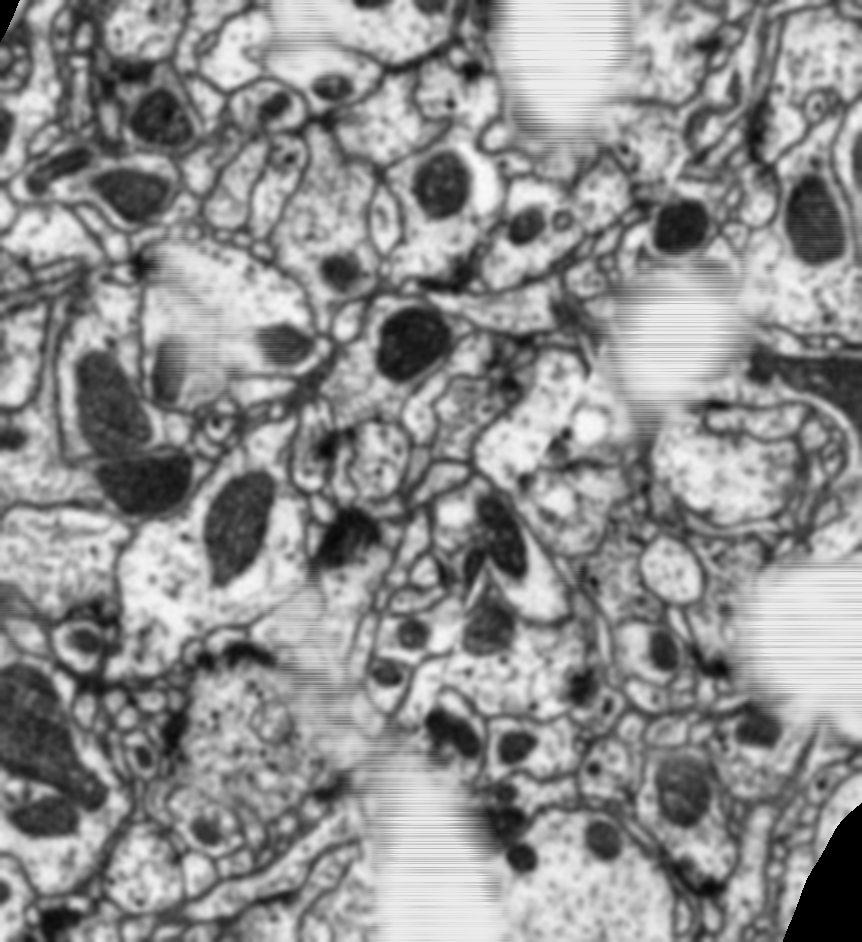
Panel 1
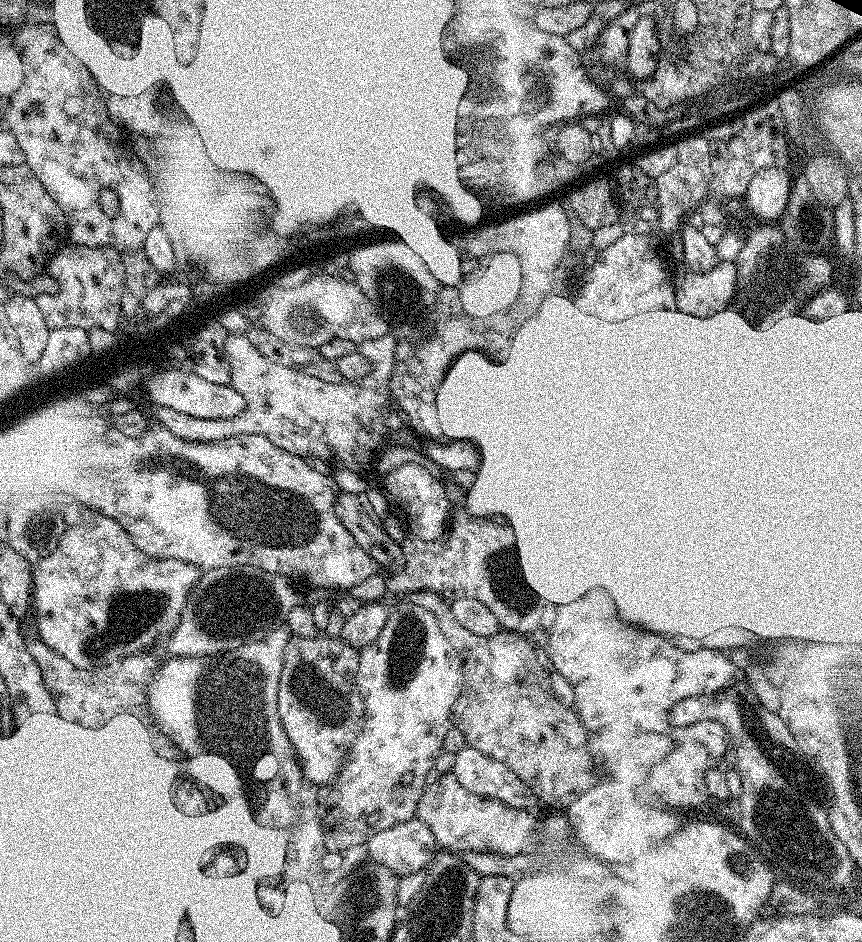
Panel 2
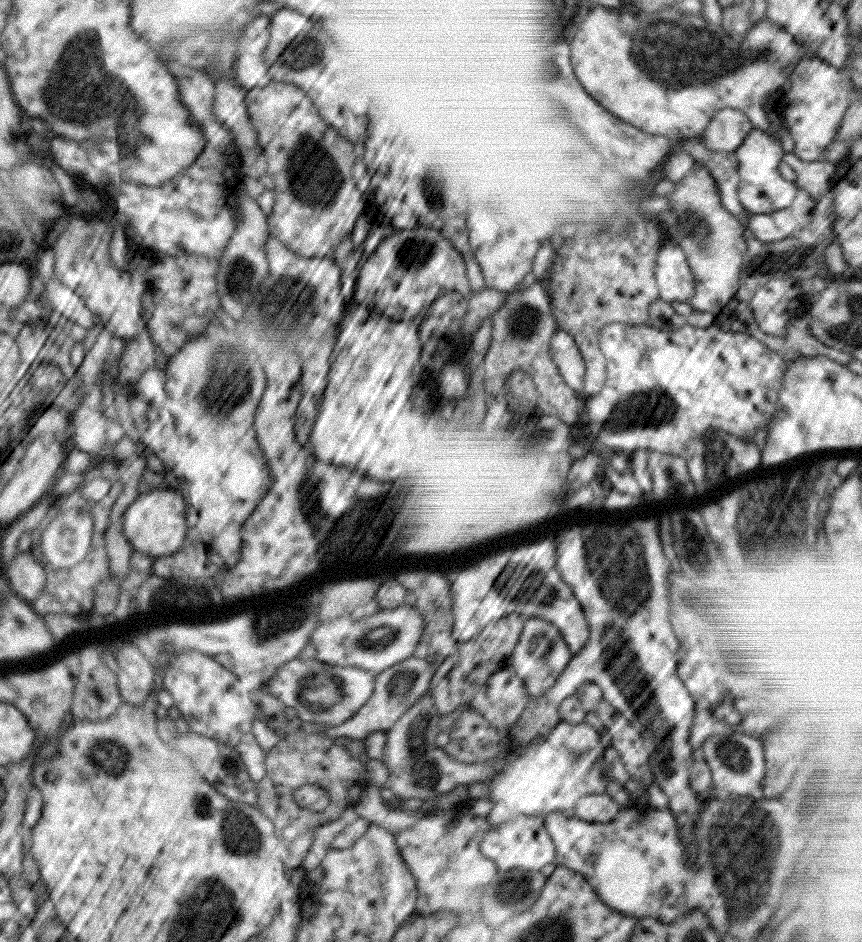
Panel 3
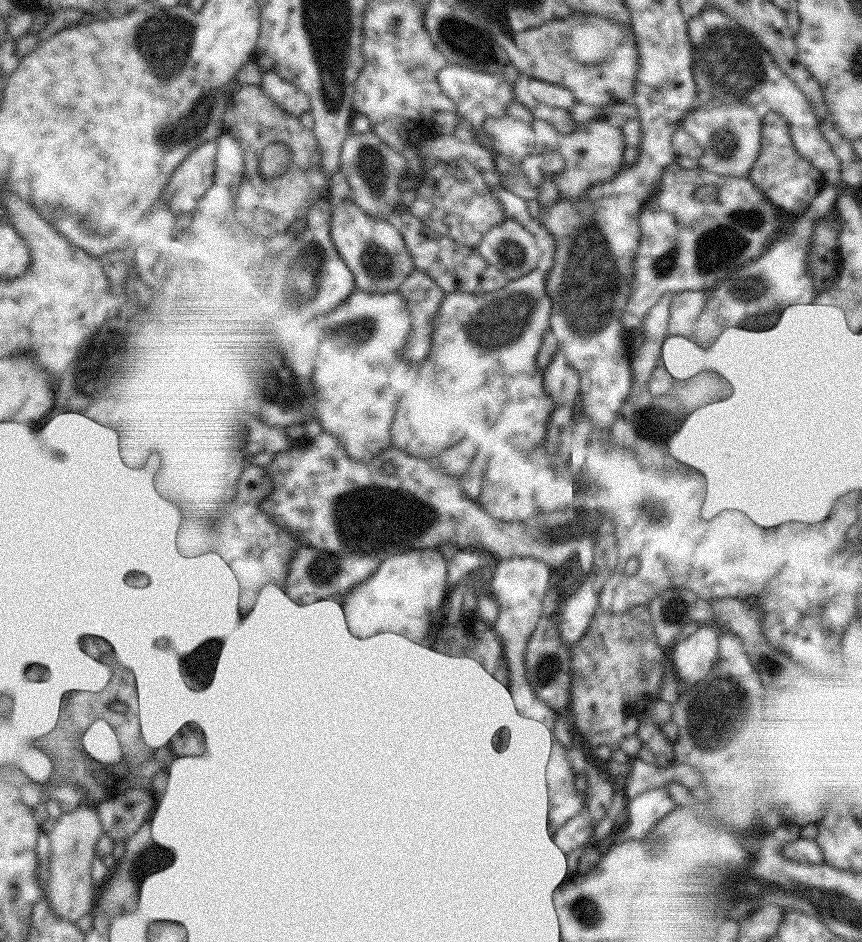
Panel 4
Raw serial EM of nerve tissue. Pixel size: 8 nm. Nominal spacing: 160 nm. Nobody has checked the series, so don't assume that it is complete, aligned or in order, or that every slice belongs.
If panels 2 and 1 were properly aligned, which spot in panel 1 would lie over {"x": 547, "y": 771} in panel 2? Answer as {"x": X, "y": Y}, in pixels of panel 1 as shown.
{"x": 320, "y": 159}

